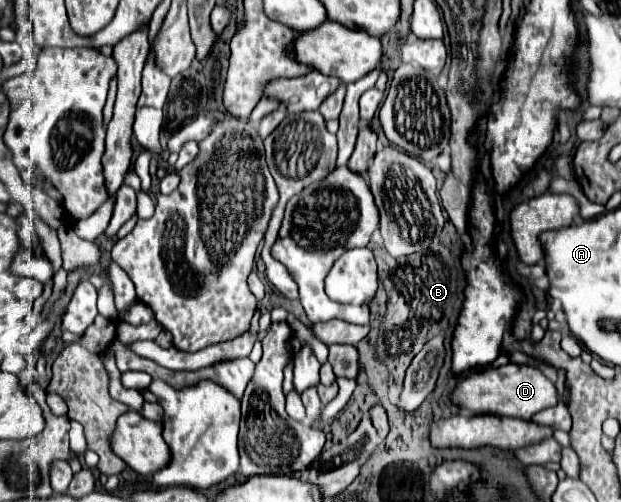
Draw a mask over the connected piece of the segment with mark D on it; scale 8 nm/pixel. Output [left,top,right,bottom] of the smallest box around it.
[452,363,558,419]

